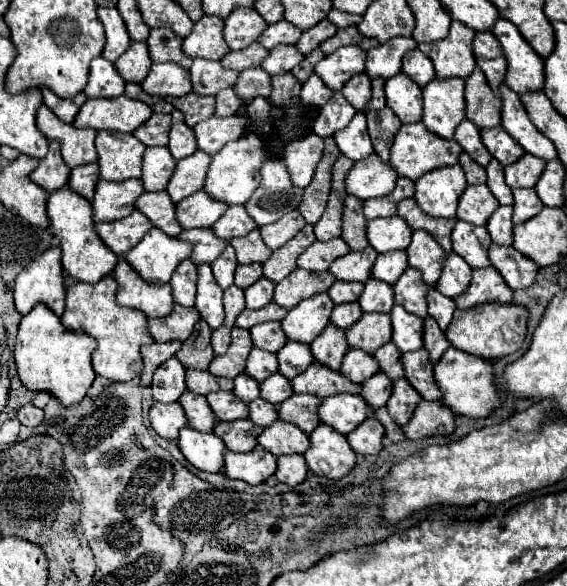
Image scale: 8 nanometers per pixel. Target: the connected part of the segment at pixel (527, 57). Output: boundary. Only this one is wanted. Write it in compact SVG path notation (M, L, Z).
M498 19L492 27L492 35L500 41L508 71L504 83L516 93L528 93L542 89L544 85L544 59L538 57L516 25L506 19Z

